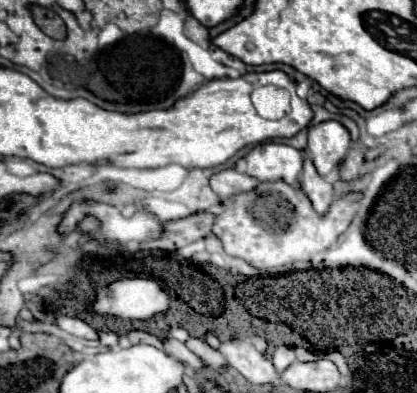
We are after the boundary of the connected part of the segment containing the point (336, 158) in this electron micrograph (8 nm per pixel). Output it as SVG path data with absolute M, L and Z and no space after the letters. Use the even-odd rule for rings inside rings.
M323 121L309 129L307 151L311 151L313 163L323 177L329 175L343 161L349 145L351 135L339 121Z

